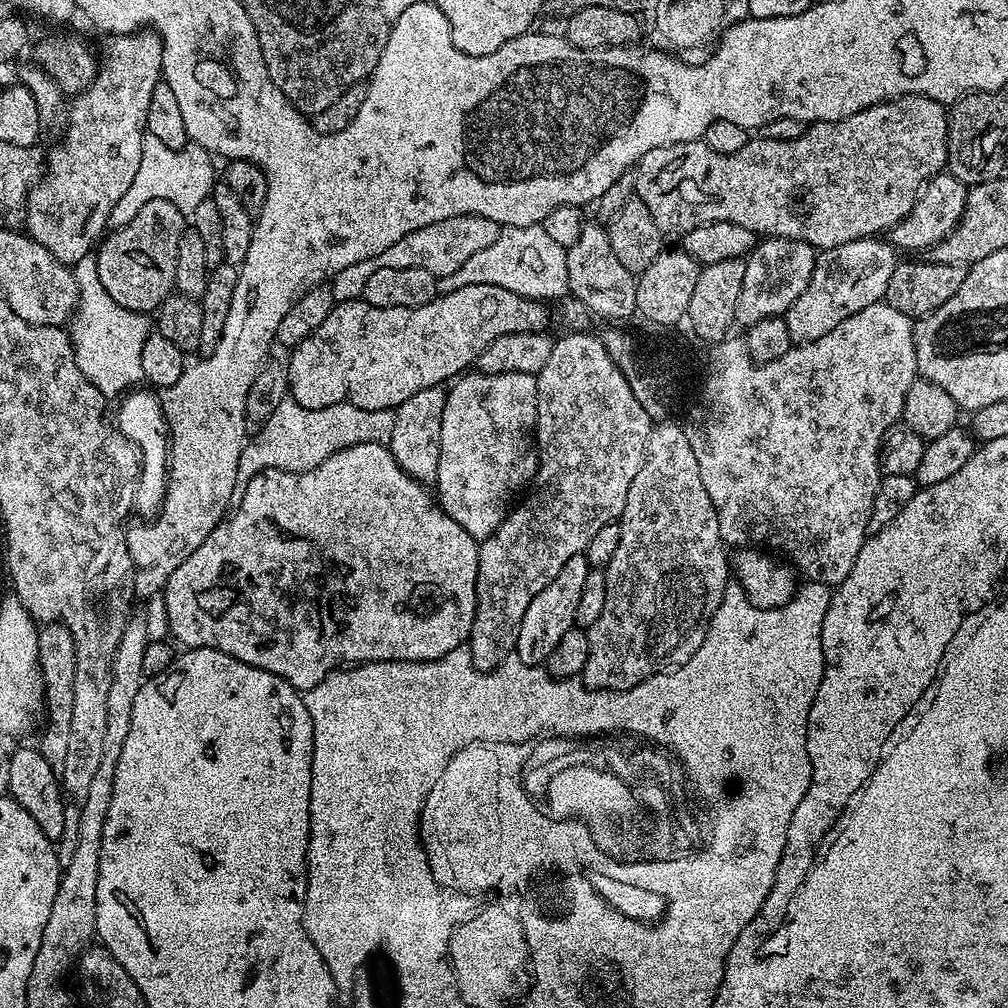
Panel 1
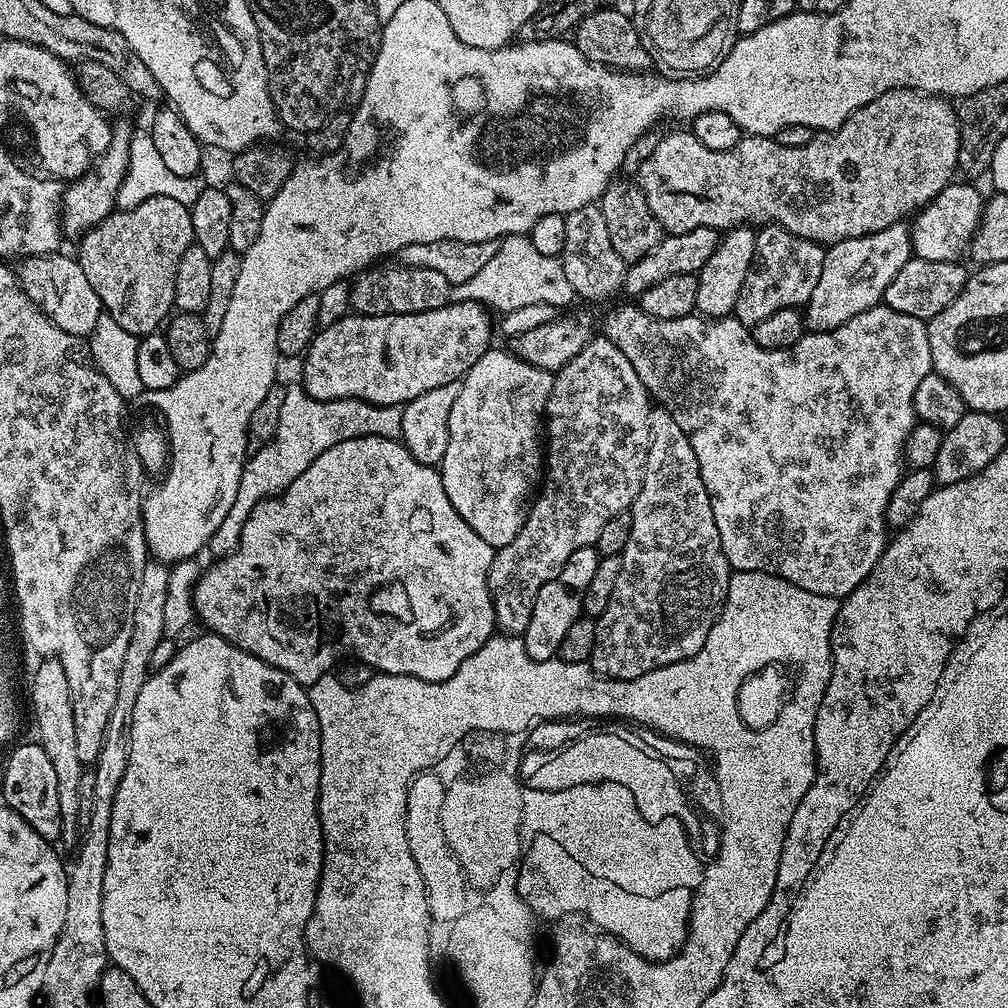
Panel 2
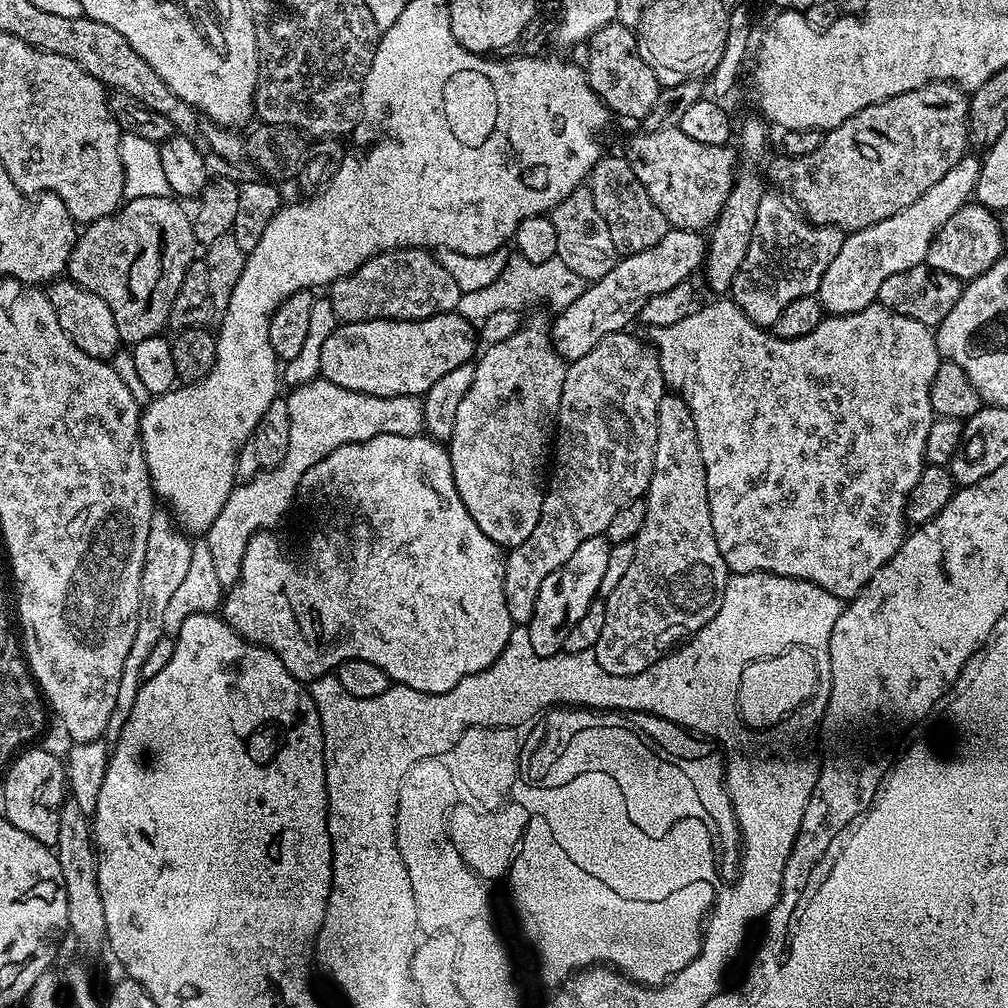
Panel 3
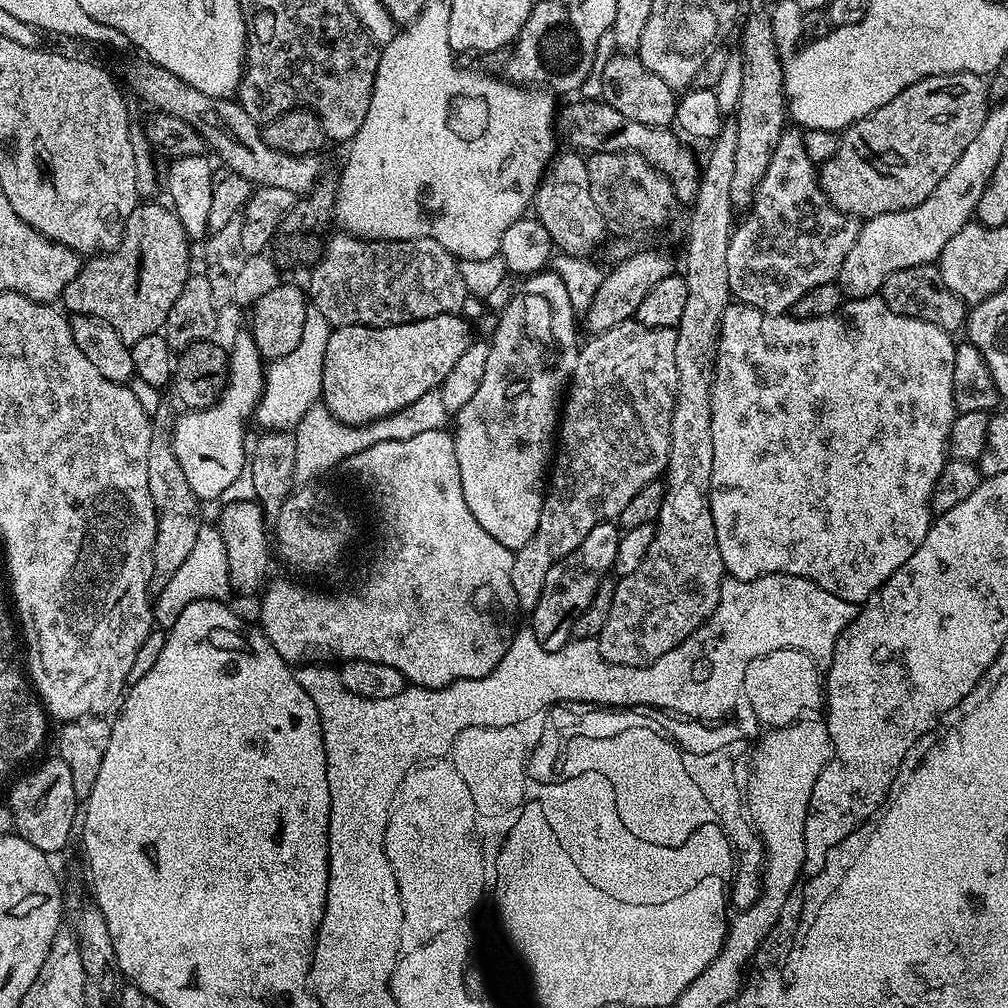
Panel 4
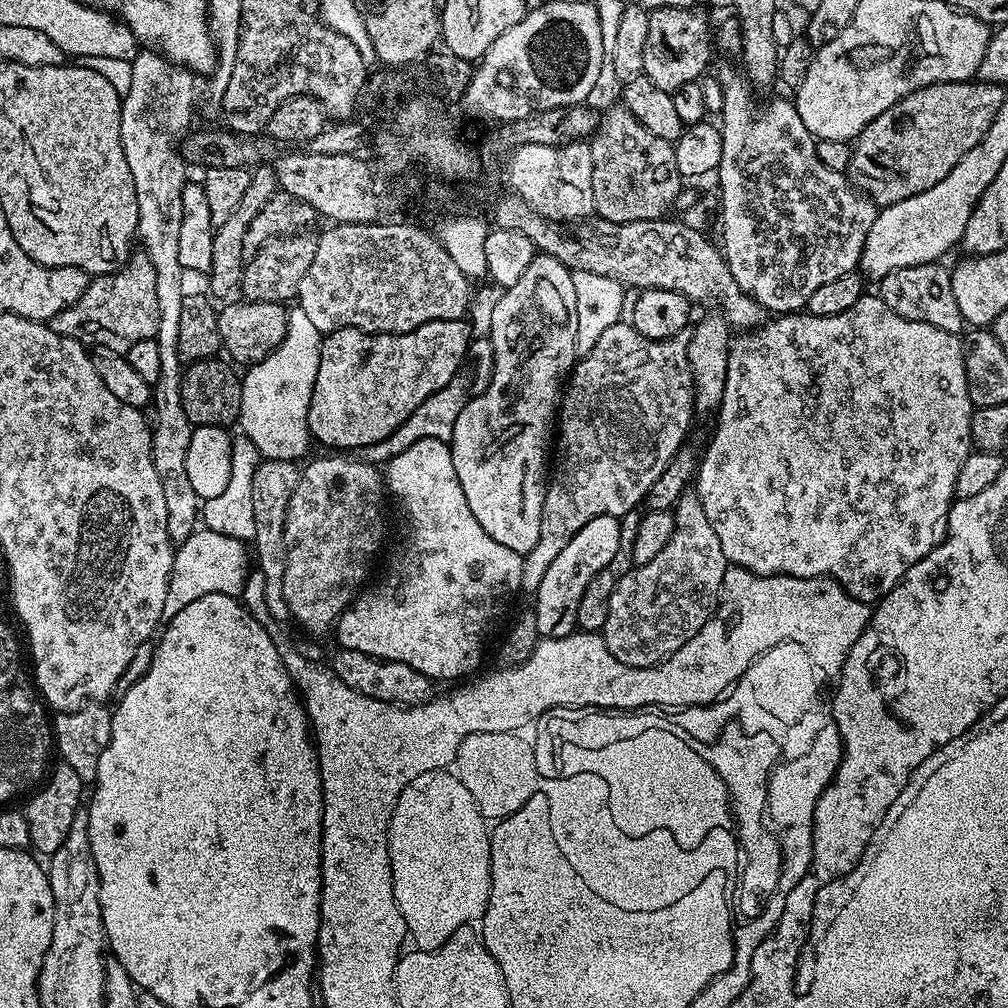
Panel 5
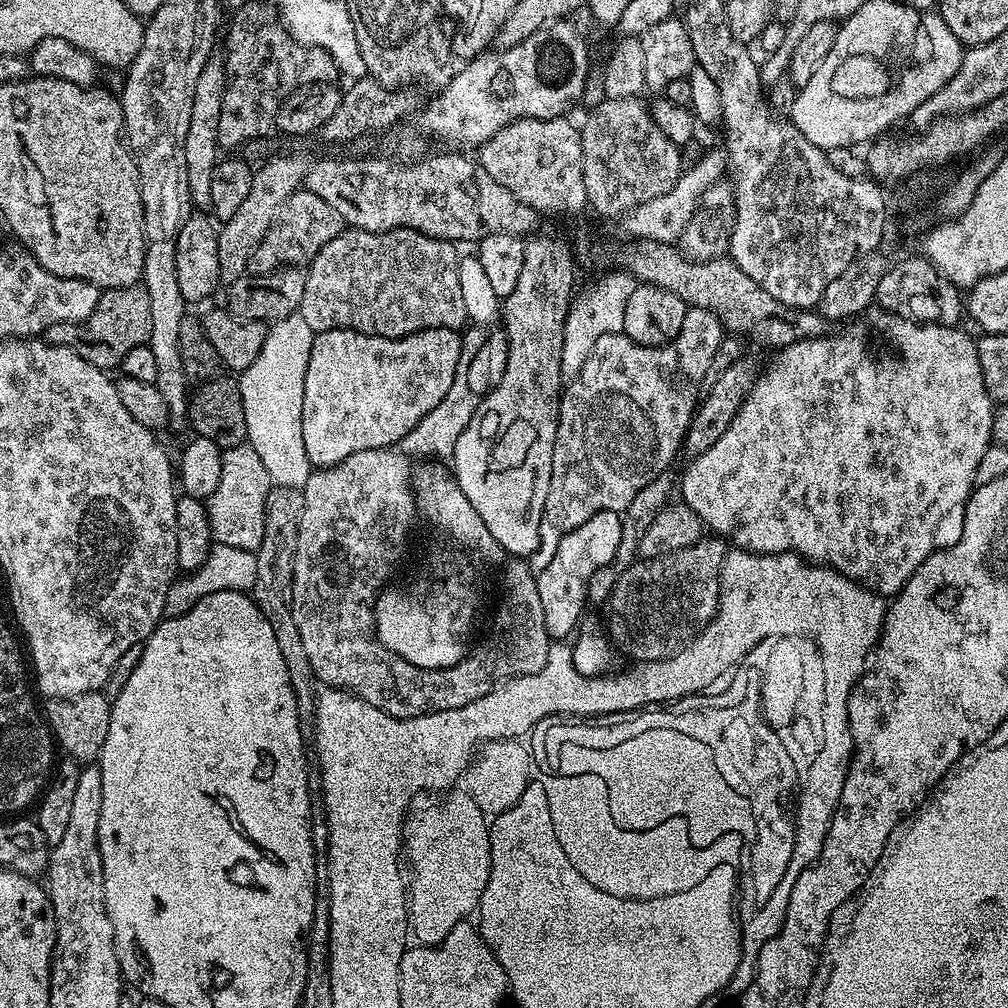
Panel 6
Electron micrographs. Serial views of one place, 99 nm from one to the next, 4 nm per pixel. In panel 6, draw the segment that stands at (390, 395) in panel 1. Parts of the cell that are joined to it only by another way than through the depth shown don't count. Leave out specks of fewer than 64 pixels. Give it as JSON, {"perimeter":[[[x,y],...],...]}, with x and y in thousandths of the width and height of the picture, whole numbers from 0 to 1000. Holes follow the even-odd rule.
{"perimeter":[[[336,325],[335,327],[323,327],[314,329],[310,334],[310,346],[308,347],[308,363],[304,363],[304,383],[300,387],[300,439],[304,444],[304,454],[313,464],[326,464],[351,450],[355,446],[371,446],[372,444],[387,444],[396,441],[400,433],[407,431],[411,423],[438,395],[442,395],[442,387],[446,387],[446,379],[450,379],[450,371],[454,369],[454,359],[458,356],[456,349],[455,328],[447,325],[428,325],[422,329],[412,329],[409,333],[401,333],[397,337],[388,337],[378,333],[364,333],[358,329],[352,329],[346,325]]]}

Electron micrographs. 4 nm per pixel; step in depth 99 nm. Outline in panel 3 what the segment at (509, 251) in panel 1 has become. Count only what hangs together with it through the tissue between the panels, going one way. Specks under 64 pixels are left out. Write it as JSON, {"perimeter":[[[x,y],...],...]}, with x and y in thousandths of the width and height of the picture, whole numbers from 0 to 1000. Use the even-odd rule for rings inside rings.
{"perimeter":[[[508,252],[505,253],[498,272],[494,272],[494,276],[490,276],[490,280],[482,284],[482,288],[457,290],[451,310],[458,315],[475,319],[486,315],[486,312],[494,308],[516,310],[523,302],[545,302],[548,308],[558,308],[565,304],[565,300],[569,300],[569,296],[573,296],[580,285],[581,279],[569,272],[569,268],[565,268],[565,264],[562,264],[562,260],[555,256],[542,260],[526,260],[514,252]],[[516,260],[520,264],[512,264]]]}

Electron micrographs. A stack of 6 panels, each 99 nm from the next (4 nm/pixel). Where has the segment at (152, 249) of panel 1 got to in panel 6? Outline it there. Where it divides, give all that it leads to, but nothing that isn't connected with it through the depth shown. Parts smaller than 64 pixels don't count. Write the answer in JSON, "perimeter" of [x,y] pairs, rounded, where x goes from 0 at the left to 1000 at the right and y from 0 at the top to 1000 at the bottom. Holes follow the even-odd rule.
{"perimeter":[[[139,283],[125,284],[124,286],[104,286],[100,289],[97,296],[97,304],[93,304],[93,310],[89,312],[87,317],[80,317],[78,321],[73,319],[58,319],[54,323],[50,323],[42,330],[42,335],[47,341],[54,343],[65,343],[69,347],[73,347],[77,351],[81,351],[81,355],[85,355],[85,359],[89,359],[93,363],[104,367],[114,366],[121,359],[121,355],[125,355],[125,351],[129,351],[129,347],[133,347],[133,343],[147,340],[147,332],[149,331],[149,292],[145,292],[145,288]]]}

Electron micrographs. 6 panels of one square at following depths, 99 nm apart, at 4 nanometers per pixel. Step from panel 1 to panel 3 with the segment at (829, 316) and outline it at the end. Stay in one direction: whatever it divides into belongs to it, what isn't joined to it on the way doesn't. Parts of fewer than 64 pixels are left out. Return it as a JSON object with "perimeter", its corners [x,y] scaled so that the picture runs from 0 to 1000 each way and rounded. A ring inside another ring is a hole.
{"perimeter":[[[957,153],[944,166],[942,173],[927,181],[927,185],[923,185],[923,188],[919,188],[907,204],[891,208],[887,216],[879,216],[867,224],[838,233],[835,248],[827,252],[827,260],[819,264],[819,272],[815,272],[813,281],[812,297],[821,313],[838,313],[866,305],[870,301],[871,288],[875,288],[875,280],[879,280],[883,272],[903,268],[903,264],[920,259],[923,240],[929,235],[929,229],[936,224],[938,216],[950,212],[953,204],[965,197],[968,182],[972,180],[974,159],[971,154],[964,154],[968,153]]]}

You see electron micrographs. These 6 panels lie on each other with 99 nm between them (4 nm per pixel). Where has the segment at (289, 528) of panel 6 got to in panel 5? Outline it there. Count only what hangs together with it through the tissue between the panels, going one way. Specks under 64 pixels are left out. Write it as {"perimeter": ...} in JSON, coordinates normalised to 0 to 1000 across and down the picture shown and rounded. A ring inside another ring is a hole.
{"perimeter":[[[259,455],[255,462],[255,468],[251,474],[251,492],[252,492],[252,522],[254,523],[254,531],[252,533],[252,541],[254,540],[254,552],[252,548],[252,556],[258,559],[258,571],[262,574],[262,599],[266,602],[266,607],[274,615],[287,614],[286,602],[284,601],[284,593],[280,589],[280,573],[284,565],[284,534],[282,533],[282,519],[286,513],[286,503],[288,502],[288,494],[292,490],[292,486],[296,482],[296,474],[298,473],[298,464],[288,456],[264,456]]]}

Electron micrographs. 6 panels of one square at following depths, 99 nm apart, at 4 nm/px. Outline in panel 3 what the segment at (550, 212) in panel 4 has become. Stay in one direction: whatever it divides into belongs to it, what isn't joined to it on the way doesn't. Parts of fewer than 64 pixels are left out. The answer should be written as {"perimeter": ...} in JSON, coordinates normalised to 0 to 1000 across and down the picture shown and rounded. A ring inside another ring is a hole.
{"perimeter":[[[582,185],[570,187],[560,198],[553,198],[548,205],[546,216],[550,220],[550,228],[554,228],[553,255],[569,272],[573,272],[581,280],[595,278],[611,262],[613,251],[609,248],[609,240],[605,236],[605,228],[601,228],[601,219],[593,212],[593,204],[589,204],[587,189]]]}

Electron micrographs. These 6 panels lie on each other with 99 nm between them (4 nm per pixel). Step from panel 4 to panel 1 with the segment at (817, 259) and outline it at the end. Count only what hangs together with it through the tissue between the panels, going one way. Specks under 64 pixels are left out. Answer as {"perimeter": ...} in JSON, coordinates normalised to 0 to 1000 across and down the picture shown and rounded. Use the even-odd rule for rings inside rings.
{"perimeter":[[[775,234],[755,237],[744,253],[738,258],[740,273],[736,275],[736,288],[732,301],[728,303],[728,318],[740,327],[756,315],[777,313],[792,300],[792,292],[800,288],[810,267],[811,247],[805,246],[798,238],[785,238]]]}

